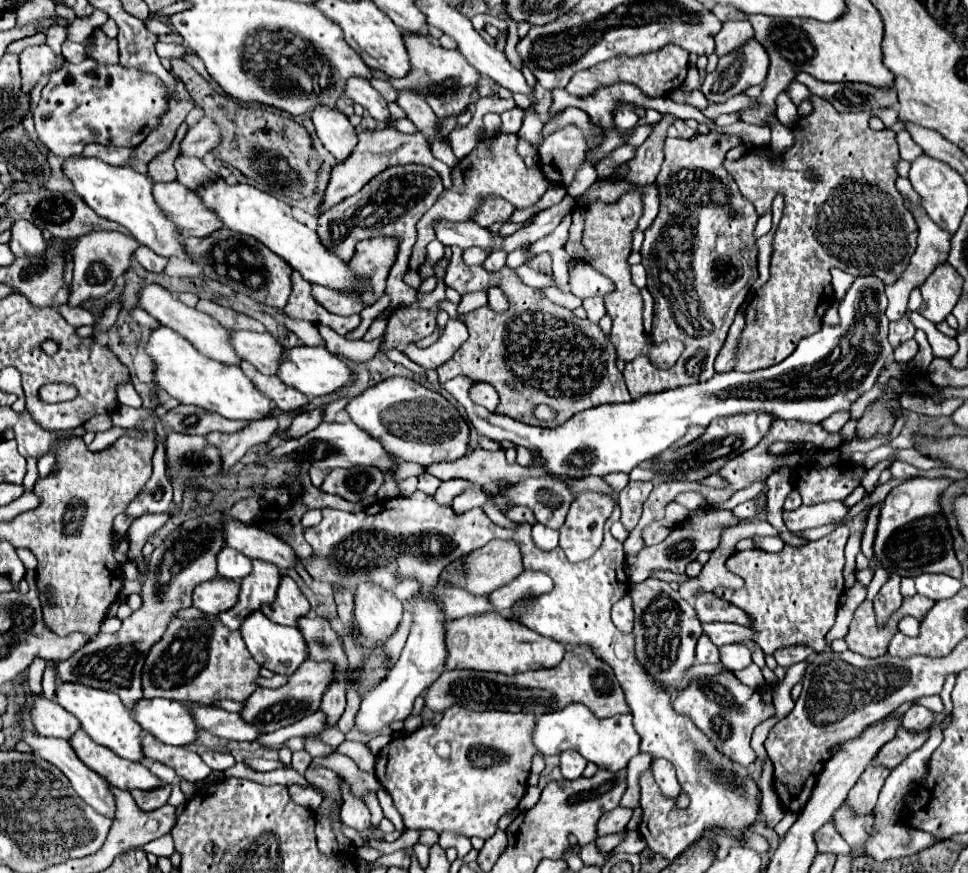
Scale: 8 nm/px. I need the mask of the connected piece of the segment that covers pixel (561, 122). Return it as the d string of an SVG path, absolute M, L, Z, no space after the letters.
M567 108L567 110L563 110L555 120L547 122L547 124L543 126L543 132L541 132L541 134L543 134L543 138L547 138L547 136L549 136L549 134L553 134L555 130L565 128L565 126L569 126L569 124L579 126L579 128L583 130L583 134L585 134L585 136L591 136L591 132L593 132L593 128L587 128L587 124L589 124L587 114L579 112L577 108Z

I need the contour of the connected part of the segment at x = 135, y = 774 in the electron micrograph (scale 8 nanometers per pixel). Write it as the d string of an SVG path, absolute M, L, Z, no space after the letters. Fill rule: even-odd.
M79 730L71 738L71 746L81 762L85 762L91 770L95 770L99 776L103 776L111 786L119 790L155 790L165 786L157 776L149 772L149 768L141 762L123 760L109 748L103 748L95 744L83 730Z

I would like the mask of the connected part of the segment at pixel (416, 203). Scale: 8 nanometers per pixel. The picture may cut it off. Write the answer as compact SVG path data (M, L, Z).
M409 164L409 166L387 168L377 178L369 180L357 194L331 206L319 218L319 226L317 226L319 238L337 256L341 256L343 260L351 260L357 242L367 238L377 238L377 236L395 236L399 240L399 254L387 278L387 294L391 296L391 306L399 306L401 302L415 304L417 290L403 282L403 274L407 272L411 248L417 240L415 224L435 204L441 190L443 186L439 174L427 166Z

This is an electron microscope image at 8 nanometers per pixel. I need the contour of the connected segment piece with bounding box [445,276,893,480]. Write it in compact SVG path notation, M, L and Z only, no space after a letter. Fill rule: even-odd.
M875 276L855 278L853 286L847 290L845 298L839 304L841 324L833 326L833 328L823 326L823 330L819 330L817 334L807 336L805 340L801 340L797 344L795 352L789 358L785 358L783 362L779 362L771 368L763 368L763 370L755 370L755 372L747 372L747 374L743 374L743 372L715 374L707 382L665 390L665 392L659 392L653 396L643 396L643 398L627 402L627 404L603 404L603 406L579 412L577 416L569 418L565 424L561 424L557 428L527 426L513 418L487 412L483 406L471 402L469 388L473 382L465 376L457 376L457 378L445 382L445 388L467 410L467 418L473 424L473 428L477 428L479 434L493 438L493 440L501 440L501 438L511 440L513 444L521 444L521 446L529 448L533 452L533 456L537 454L537 458L541 458L541 464L545 466L545 470L551 476L557 476L561 480L569 480L569 478L577 480L577 478L585 478L585 476L607 476L611 472L631 472L641 462L651 460L657 454L661 454L663 450L667 450L675 440L679 440L687 432L687 428L691 424L707 426L717 416L731 416L737 412L769 412L783 420L807 420L807 422L819 424L835 412L849 410L851 404L863 392L873 388L881 368L885 366L885 360L893 354L893 348L887 340L889 320L885 316L887 296L885 296L883 288L885 288L885 284Z

